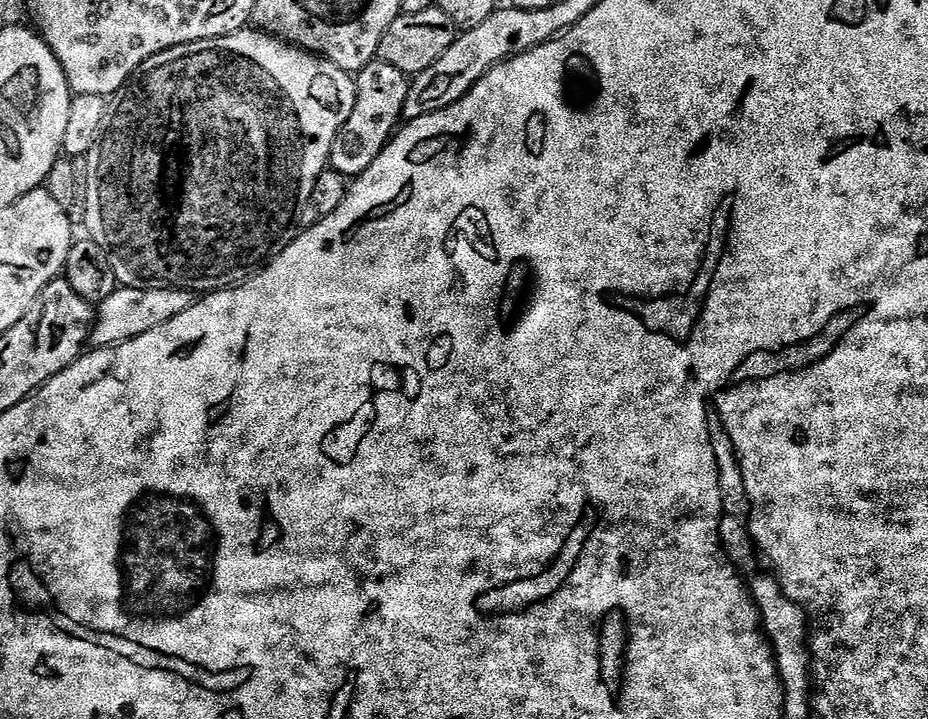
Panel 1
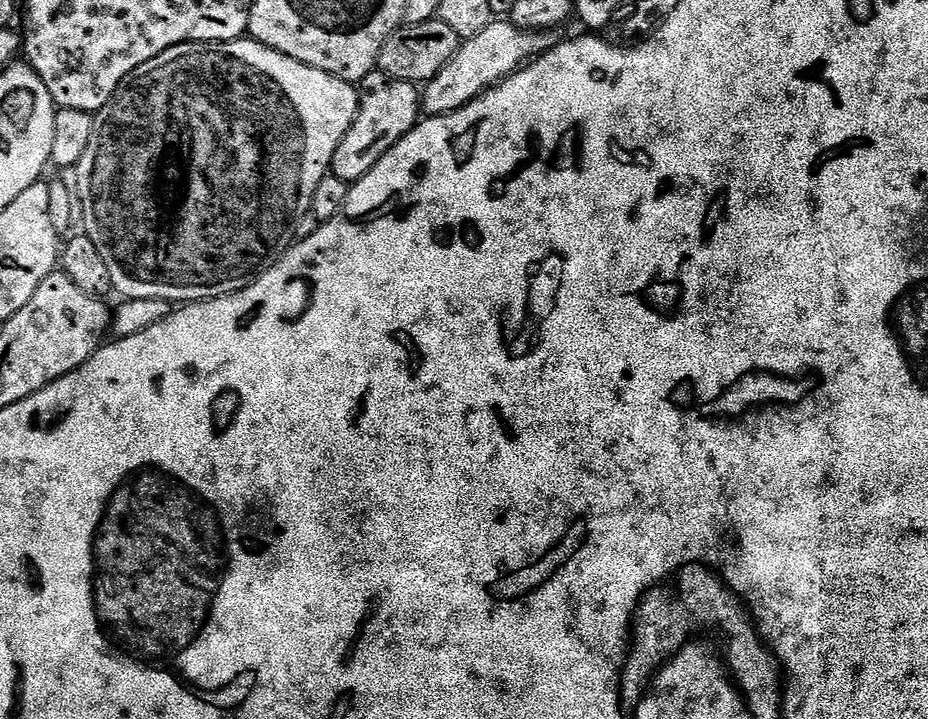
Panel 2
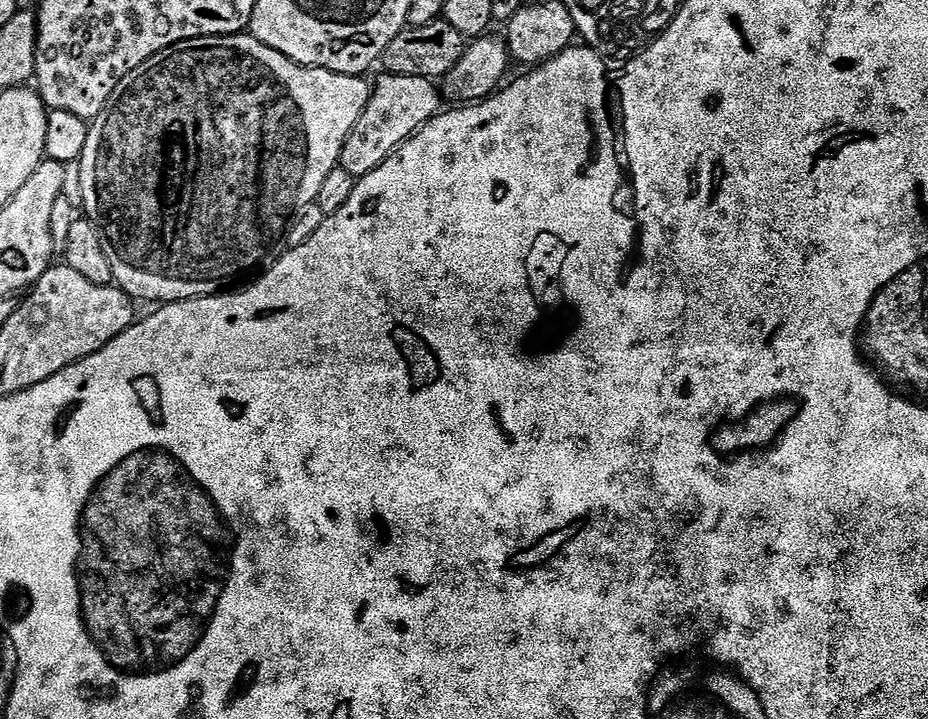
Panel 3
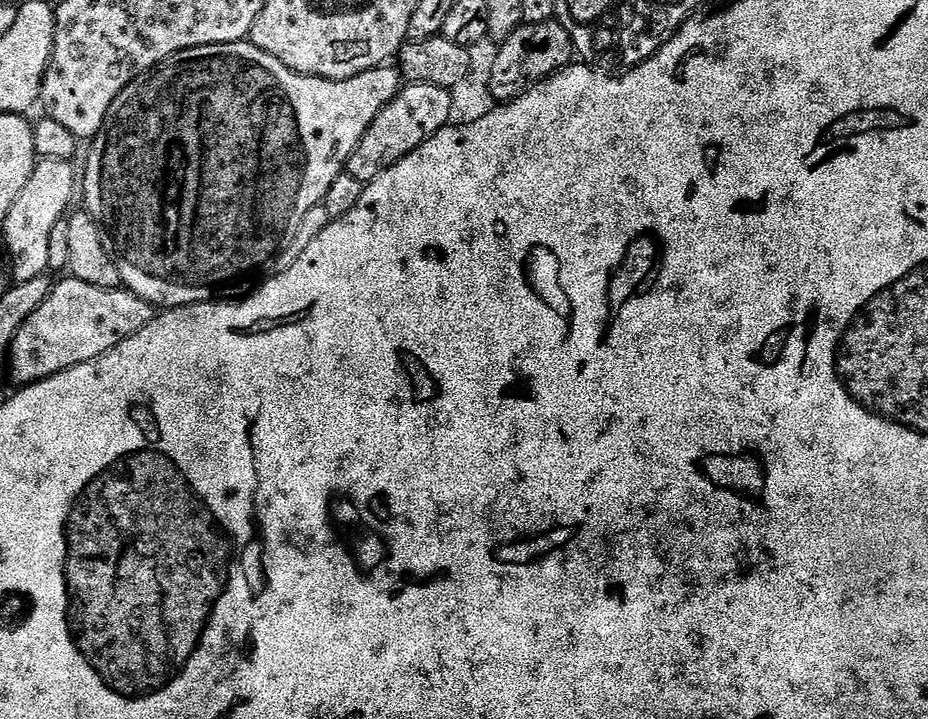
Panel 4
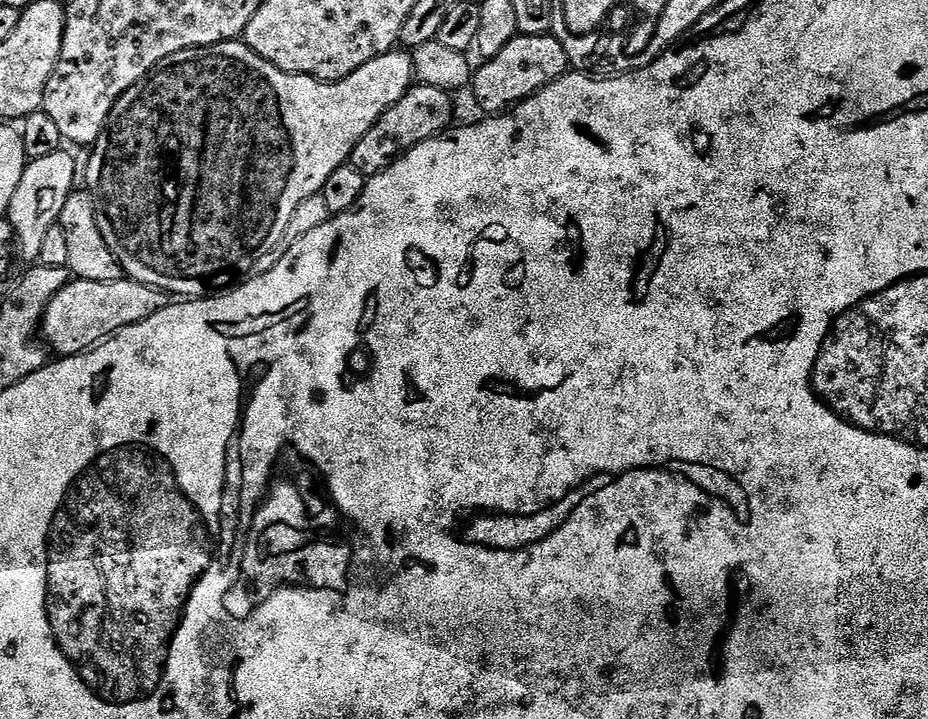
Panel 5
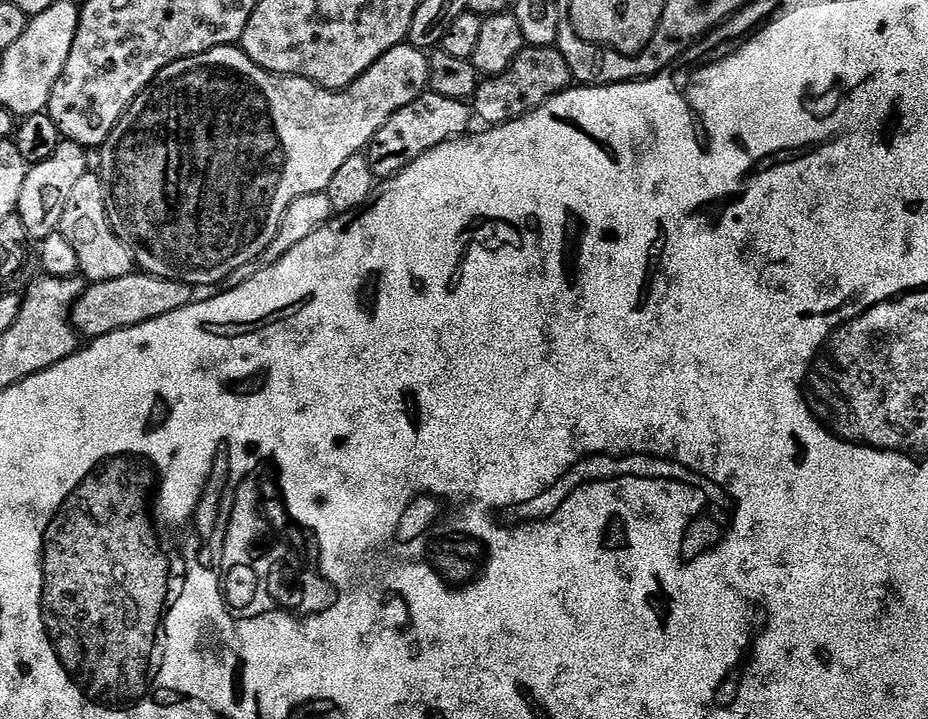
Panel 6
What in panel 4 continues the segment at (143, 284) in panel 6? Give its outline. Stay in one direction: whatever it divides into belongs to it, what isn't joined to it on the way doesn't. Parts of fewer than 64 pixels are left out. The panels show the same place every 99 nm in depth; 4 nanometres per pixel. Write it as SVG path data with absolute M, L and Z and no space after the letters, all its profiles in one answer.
M56 280L48 297L22 322L6 356L16 386L35 384L67 368L90 362L142 330L158 315L157 309L127 288L90 286L81 280Z

